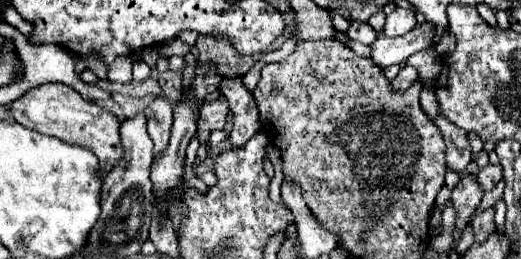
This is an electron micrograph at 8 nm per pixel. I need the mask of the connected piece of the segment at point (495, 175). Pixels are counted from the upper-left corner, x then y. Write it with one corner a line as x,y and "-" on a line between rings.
488,163
486,167
482,167
478,171
478,183
482,187
482,191
490,191
494,189
494,185
502,179
502,171
500,171
500,165
494,165
494,163

